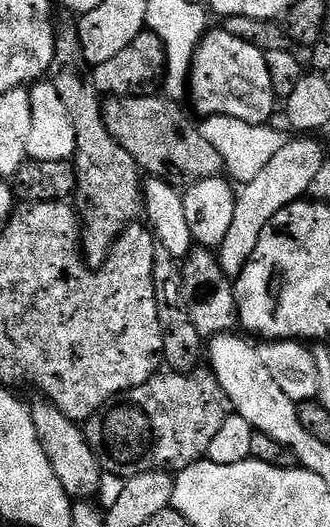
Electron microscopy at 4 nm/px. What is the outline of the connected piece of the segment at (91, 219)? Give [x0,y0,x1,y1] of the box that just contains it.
[47,21,143,270]

